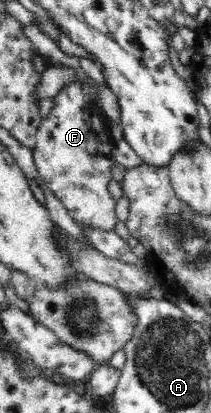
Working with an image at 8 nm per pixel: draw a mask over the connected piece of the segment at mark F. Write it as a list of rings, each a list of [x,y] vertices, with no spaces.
[[[80,81],[68,84],[53,99],[54,107],[43,119],[36,134],[35,148],[32,150],[40,180],[61,201],[69,216],[82,227],[113,231],[117,224],[115,214],[120,202],[115,201],[107,188],[111,182],[111,168],[115,166],[115,156],[113,152],[109,152],[109,140],[101,140],[103,136],[99,136],[103,124],[99,116],[93,116]]]

